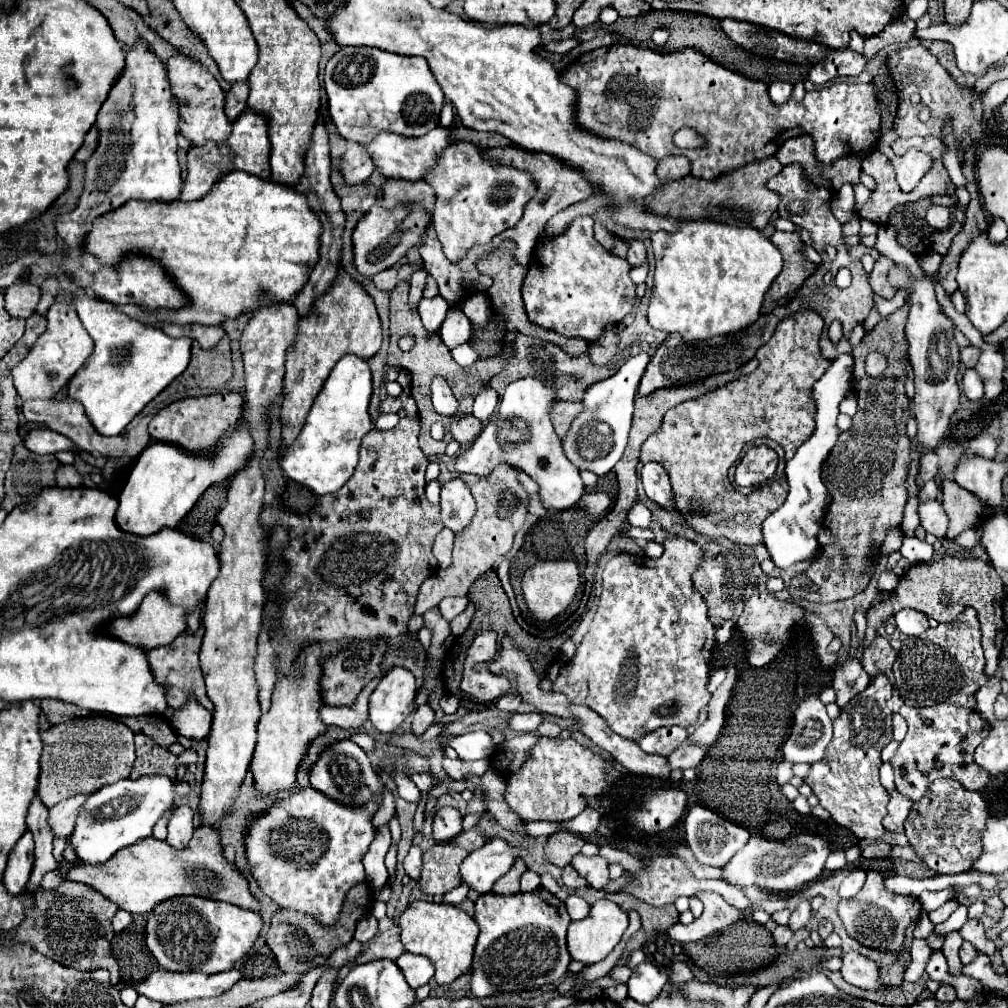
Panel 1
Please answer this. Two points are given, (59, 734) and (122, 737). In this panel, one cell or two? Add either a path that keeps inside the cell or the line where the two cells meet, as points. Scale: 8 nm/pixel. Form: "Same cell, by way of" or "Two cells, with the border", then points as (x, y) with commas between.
Same cell, by way of (91, 737)

